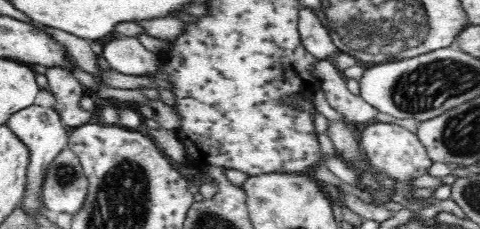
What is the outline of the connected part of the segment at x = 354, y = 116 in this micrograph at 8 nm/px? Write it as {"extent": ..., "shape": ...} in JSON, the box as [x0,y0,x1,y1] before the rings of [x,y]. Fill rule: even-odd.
{"extent":[311,60,378,127],"shape":[[[316,60],[311,65],[311,69],[314,77],[318,78],[320,83],[318,88],[323,91],[326,103],[340,115],[340,120],[344,123],[355,127],[357,125],[362,125],[362,123],[368,123],[368,121],[376,115],[376,112],[378,111],[376,111],[374,106],[364,101],[359,95],[354,95],[354,93],[348,89],[347,81],[339,72],[334,60]]]}

